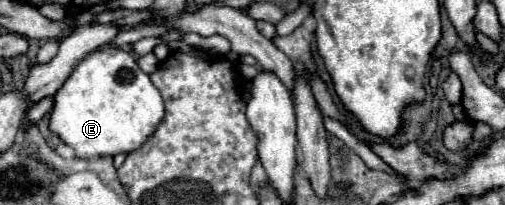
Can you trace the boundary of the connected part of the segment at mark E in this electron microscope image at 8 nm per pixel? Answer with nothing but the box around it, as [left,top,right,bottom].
[49,46,165,158]

